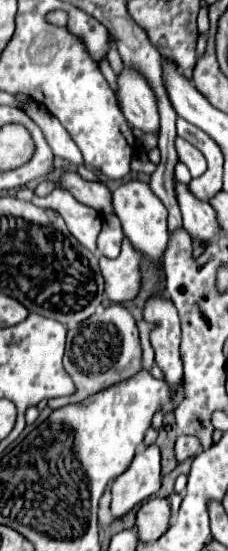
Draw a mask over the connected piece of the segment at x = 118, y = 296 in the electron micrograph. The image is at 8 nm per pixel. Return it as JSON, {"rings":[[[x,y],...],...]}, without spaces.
{"rings":[[[123,239],[118,259],[101,257],[99,267],[106,284],[105,295],[112,303],[124,303],[136,299],[142,277],[140,277],[142,255],[136,251],[128,239]]]}

